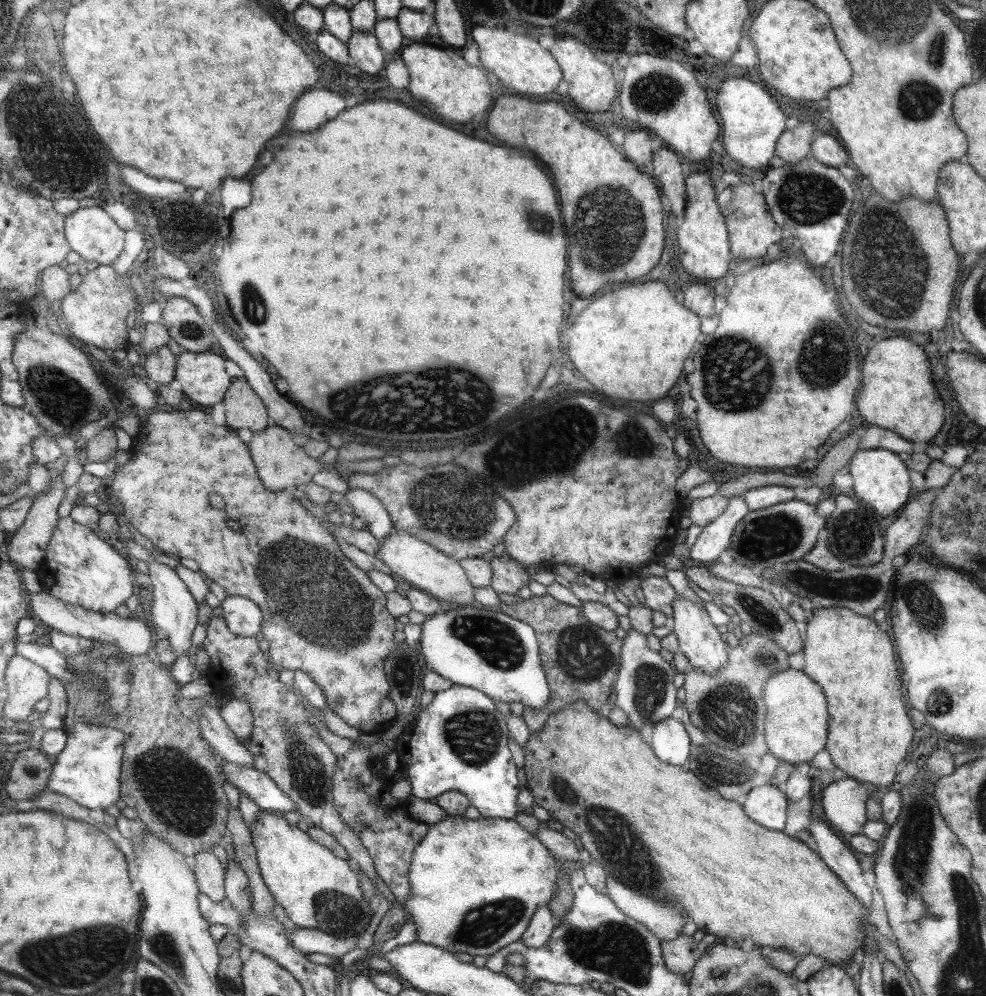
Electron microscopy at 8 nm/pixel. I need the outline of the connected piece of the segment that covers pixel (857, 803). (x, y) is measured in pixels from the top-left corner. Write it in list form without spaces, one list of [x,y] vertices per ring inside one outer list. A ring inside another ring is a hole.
[[[844,778],[830,783],[823,790],[822,806],[830,825],[840,832],[842,836],[862,834],[863,826],[869,821],[867,816],[867,800],[871,789],[865,784],[854,780],[854,778]]]

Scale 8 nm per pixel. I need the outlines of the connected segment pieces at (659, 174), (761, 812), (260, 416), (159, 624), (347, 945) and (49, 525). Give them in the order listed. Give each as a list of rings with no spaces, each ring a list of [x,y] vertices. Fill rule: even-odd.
[[[666,146],[652,152],[653,176],[660,182],[660,190],[670,200],[670,212],[679,219],[684,217],[687,208],[686,179],[676,153]]]
[[[770,782],[756,786],[748,792],[743,809],[760,826],[768,830],[781,831],[787,826],[787,810],[789,805],[787,795]]]
[[[244,376],[232,381],[223,405],[226,410],[226,424],[233,429],[249,428],[255,433],[268,427],[270,419],[262,399],[255,394]]]
[[[124,536],[124,540],[128,542],[129,556],[135,556],[135,560],[148,561],[148,576],[152,580],[152,587],[154,587],[154,606],[152,606],[152,619],[154,620],[155,629],[162,629],[168,634],[168,641],[172,651],[178,656],[188,653],[188,648],[193,646],[193,636],[198,624],[198,603],[191,594],[189,588],[179,578],[177,571],[164,566],[162,562],[152,555],[152,552],[136,542],[136,538],[131,536]]]
[[[297,928],[292,933],[288,933],[287,937],[290,938],[293,947],[305,955],[328,954],[328,956],[336,956],[341,959],[350,950],[358,948],[358,939],[363,935],[364,933],[343,940],[321,930]]]
[[[64,456],[62,459],[47,465],[52,477],[54,477],[54,484],[52,484],[52,488],[46,494],[34,498],[34,506],[32,506],[27,521],[11,539],[11,542],[8,543],[9,554],[14,563],[21,569],[37,571],[39,566],[47,562],[50,544],[54,534],[56,534],[56,530],[58,530],[58,526],[60,526],[60,506],[62,506],[62,502],[66,498],[67,487],[64,484],[64,476],[62,476],[66,472],[66,464],[68,464],[68,457]]]

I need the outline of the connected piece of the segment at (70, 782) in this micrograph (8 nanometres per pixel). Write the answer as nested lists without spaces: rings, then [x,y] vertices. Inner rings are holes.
[[[88,722],[76,724],[76,727],[70,731],[66,750],[58,756],[48,788],[68,795],[94,810],[110,808],[118,800],[123,800],[123,764],[128,736],[118,728],[106,728],[106,726],[102,728],[92,726]]]

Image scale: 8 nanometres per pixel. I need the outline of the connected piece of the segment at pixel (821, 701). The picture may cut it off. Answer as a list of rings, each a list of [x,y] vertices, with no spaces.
[[[786,669],[772,674],[765,688],[768,712],[766,741],[768,750],[779,760],[797,765],[799,762],[813,760],[824,750],[826,734],[830,730],[830,716],[826,712],[826,698],[822,688],[810,680],[804,671]]]

